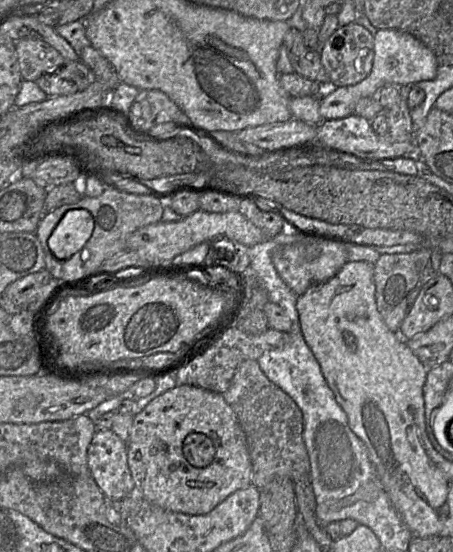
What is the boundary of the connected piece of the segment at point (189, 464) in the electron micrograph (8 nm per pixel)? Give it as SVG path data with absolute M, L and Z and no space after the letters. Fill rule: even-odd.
M177 385L133 416L127 462L134 490L151 504L188 515L204 515L237 490L252 484L245 433L220 393Z

